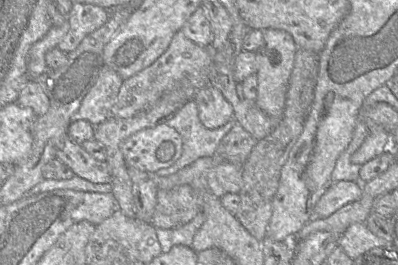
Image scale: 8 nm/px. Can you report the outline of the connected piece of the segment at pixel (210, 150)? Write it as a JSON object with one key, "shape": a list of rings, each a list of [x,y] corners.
{"shape":[[[191,100],[170,116],[165,124],[182,137],[182,155],[170,167],[151,174],[158,177],[173,175],[199,158],[214,156],[222,139],[237,123],[232,119],[217,129],[209,130],[201,123],[197,104]]]}

